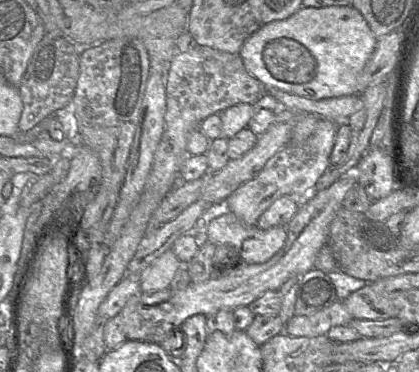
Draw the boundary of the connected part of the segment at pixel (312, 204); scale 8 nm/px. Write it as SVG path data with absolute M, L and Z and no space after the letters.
M354 167L330 187L313 191L306 199L300 200L297 213L286 226L287 239L284 246L267 262L246 264L241 261L229 274L211 277L199 284L190 283L183 290L171 291L168 288L133 295L119 313L126 340L160 344L171 331L178 329L193 315L209 316L222 309L233 311L237 307L248 306L265 292L277 291L289 278L302 276L313 269L319 250L327 244L330 224L342 207L347 192L356 183L357 169Z

